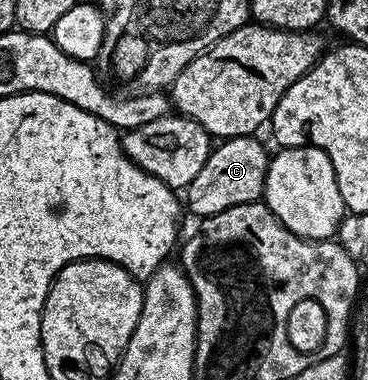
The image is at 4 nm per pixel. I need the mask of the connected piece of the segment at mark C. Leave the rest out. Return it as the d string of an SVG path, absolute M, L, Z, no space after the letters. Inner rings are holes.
M239 135L233 139L217 142L202 165L198 177L190 181L186 189L186 207L199 217L217 215L234 205L255 203L264 194L270 151L259 143L256 135Z

